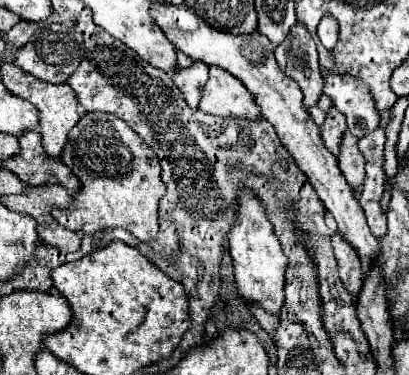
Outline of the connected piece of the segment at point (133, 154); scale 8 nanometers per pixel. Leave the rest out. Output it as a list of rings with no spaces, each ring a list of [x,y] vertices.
[[[106,112],[82,114],[68,132],[60,158],[80,180],[80,190],[74,194],[70,212],[66,214],[58,206],[52,208],[54,218],[62,226],[84,234],[122,226],[144,242],[158,234],[158,202],[166,192],[160,180],[160,162],[154,150],[150,150],[124,120]]]

